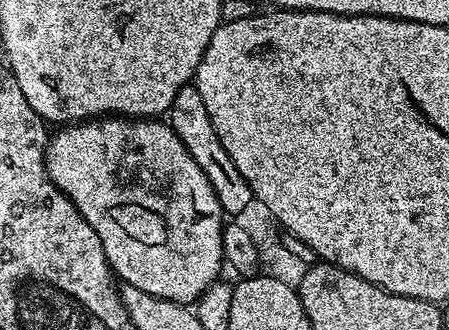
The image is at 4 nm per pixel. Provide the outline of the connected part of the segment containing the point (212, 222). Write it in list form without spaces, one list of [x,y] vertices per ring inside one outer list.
[[[117,115],[66,123],[46,146],[46,170],[50,182],[84,215],[104,247],[113,276],[119,282],[140,287],[160,299],[193,306],[219,280],[222,260],[224,214],[196,159],[180,143],[176,131],[162,119],[123,119]]]

